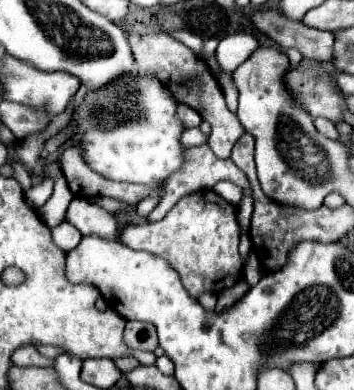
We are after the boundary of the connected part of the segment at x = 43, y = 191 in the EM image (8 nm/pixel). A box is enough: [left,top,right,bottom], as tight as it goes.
[24,176,54,210]

